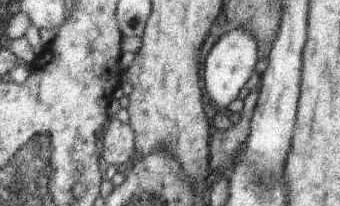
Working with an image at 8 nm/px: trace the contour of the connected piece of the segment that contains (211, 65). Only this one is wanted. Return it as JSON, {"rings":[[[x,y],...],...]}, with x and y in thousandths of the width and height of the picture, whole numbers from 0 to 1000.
{"rings":[[[674,131],[612,257],[600,296],[600,422],[612,447],[612,471],[650,519],[656,549],[729,403],[759,296],[756,257],[756,199],[747,170],[712,131]]]}

